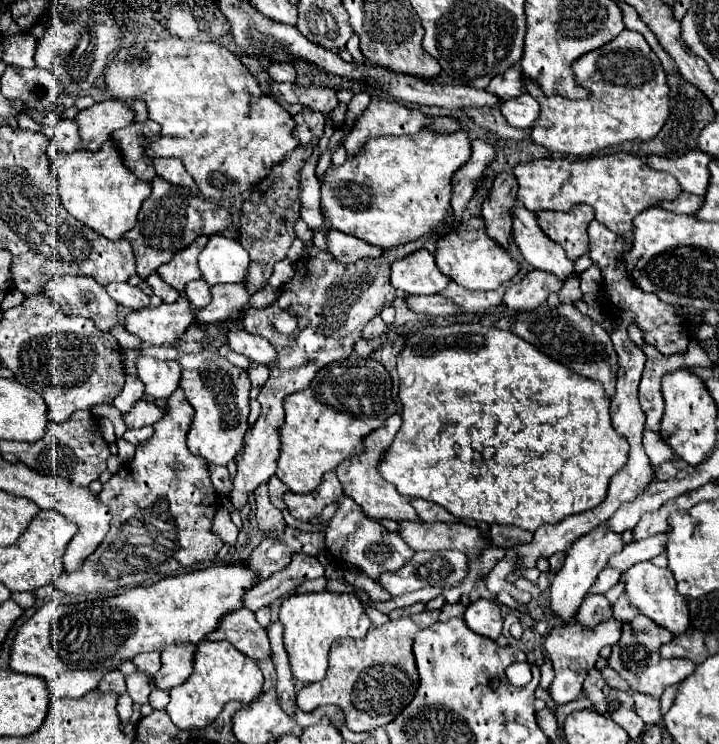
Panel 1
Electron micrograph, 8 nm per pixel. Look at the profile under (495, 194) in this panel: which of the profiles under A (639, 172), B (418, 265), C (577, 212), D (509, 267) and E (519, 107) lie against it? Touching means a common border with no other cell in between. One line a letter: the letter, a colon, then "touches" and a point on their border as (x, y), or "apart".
A: touches (517, 188)
B: apart
C: apart
D: touches (489, 235)
E: apart

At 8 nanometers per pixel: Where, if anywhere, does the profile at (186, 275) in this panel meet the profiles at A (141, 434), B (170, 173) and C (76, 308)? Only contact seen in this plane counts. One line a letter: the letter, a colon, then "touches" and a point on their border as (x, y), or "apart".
A: apart
B: apart
C: apart

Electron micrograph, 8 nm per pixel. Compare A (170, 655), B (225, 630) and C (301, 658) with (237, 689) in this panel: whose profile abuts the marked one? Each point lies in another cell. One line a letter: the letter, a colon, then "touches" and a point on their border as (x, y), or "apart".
A: touches (191, 672)
B: touches (235, 647)
C: apart

